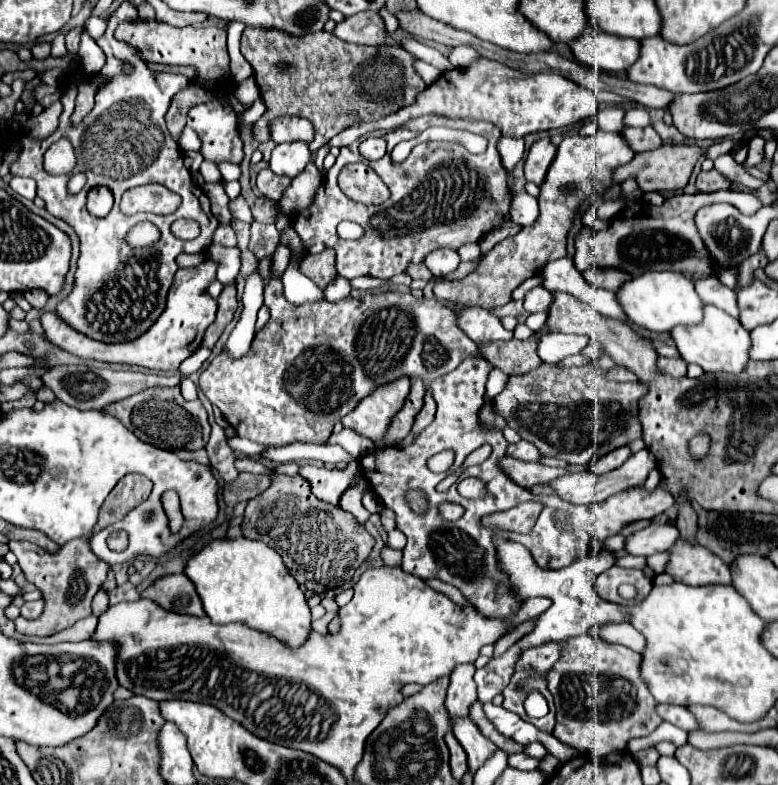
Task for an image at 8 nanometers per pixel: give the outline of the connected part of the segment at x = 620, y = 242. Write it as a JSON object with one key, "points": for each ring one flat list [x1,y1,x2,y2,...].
{"points":[[722,190,714,194,674,194,664,200,662,206,654,206,646,200,638,200,614,216,606,230,596,232,584,226,574,238,574,266,584,272,588,266,598,264,606,268,620,268,630,276,638,276,644,270,676,270,688,274,710,276,710,258,704,250,704,242,694,228,694,212,706,204,730,202,746,215,754,214,762,204,756,196,736,190]]}

